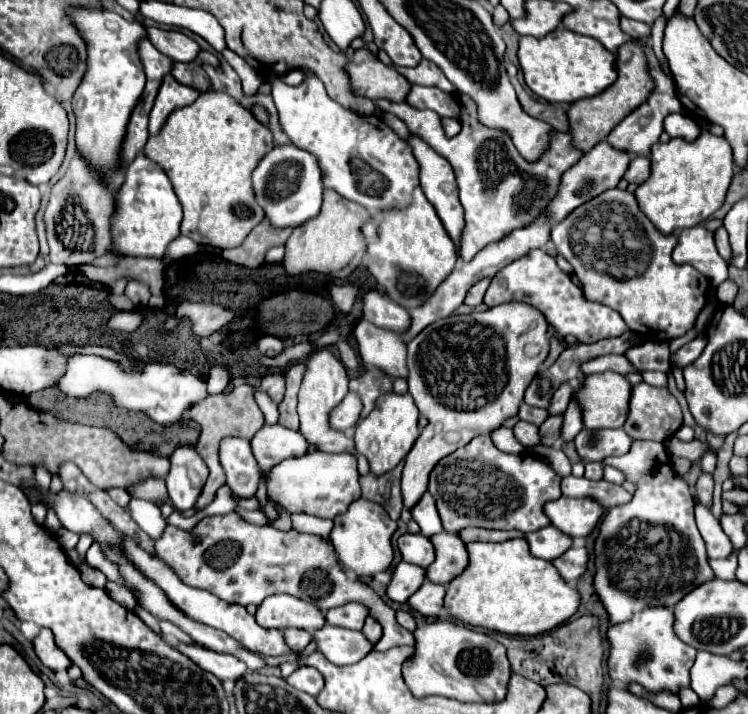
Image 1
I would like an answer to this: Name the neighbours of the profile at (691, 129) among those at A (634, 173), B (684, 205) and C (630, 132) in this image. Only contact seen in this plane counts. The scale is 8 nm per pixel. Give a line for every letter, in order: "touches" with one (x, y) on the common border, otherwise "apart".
A: apart
B: touches (688, 140)
C: touches (667, 115)

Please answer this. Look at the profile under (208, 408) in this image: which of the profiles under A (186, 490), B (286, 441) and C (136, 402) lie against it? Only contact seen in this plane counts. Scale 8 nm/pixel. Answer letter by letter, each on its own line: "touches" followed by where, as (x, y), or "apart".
A: touches (207, 475)
B: touches (257, 431)
C: touches (195, 404)

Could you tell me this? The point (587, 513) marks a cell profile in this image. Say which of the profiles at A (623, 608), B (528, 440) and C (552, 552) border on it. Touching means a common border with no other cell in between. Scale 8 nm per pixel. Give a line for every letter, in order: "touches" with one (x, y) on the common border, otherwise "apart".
A: touches (600, 519)
B: apart
C: touches (561, 530)

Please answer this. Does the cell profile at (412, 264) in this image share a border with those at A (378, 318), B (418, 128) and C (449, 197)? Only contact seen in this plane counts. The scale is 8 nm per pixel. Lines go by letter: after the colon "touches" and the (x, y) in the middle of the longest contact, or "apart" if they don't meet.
A: touches (391, 299)
B: touches (458, 253)
C: touches (438, 216)

